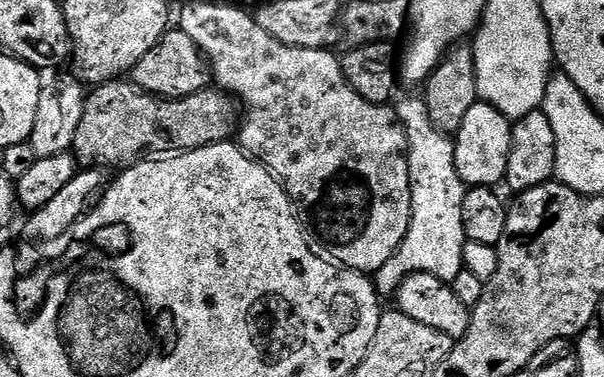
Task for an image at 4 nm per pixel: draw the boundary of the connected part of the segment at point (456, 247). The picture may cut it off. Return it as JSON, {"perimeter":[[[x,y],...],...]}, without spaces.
{"perimeter":[[[420,96],[396,102],[397,118],[407,135],[407,167],[411,179],[411,223],[403,243],[375,274],[375,284],[382,298],[392,298],[397,288],[412,273],[430,273],[452,283],[463,267],[463,199],[465,180],[455,167],[454,138],[431,123],[431,111]]]}

